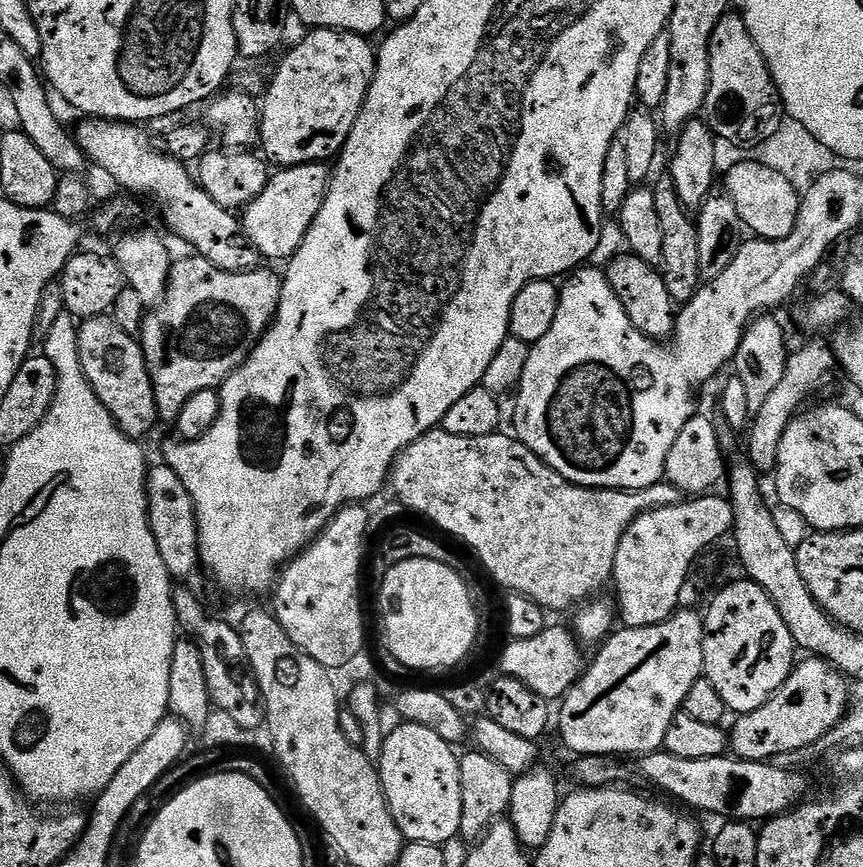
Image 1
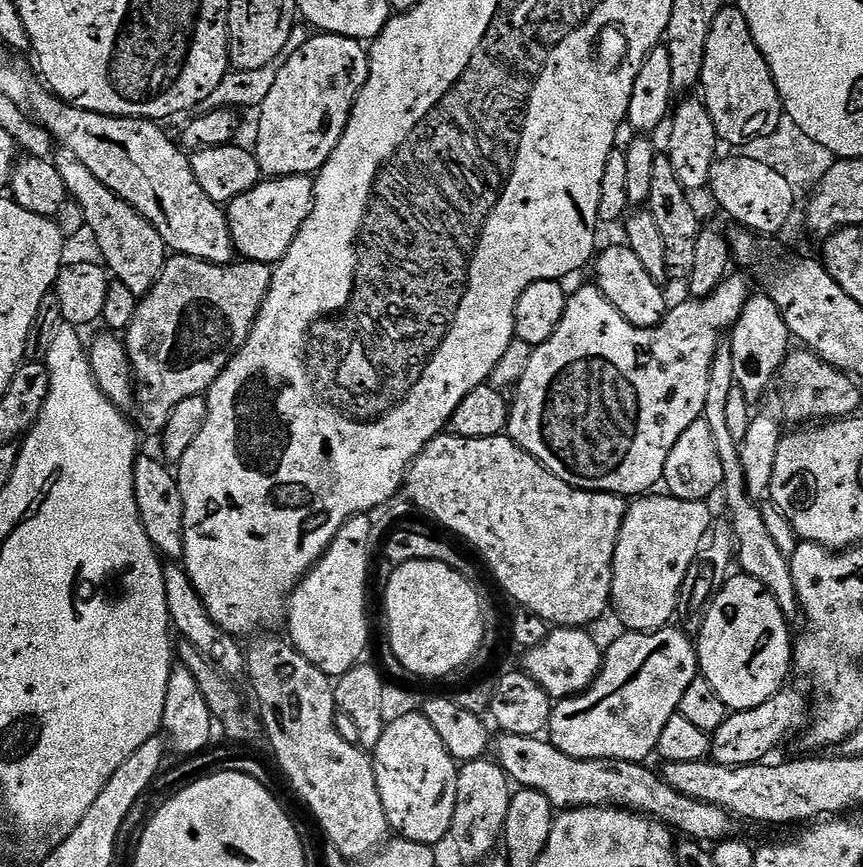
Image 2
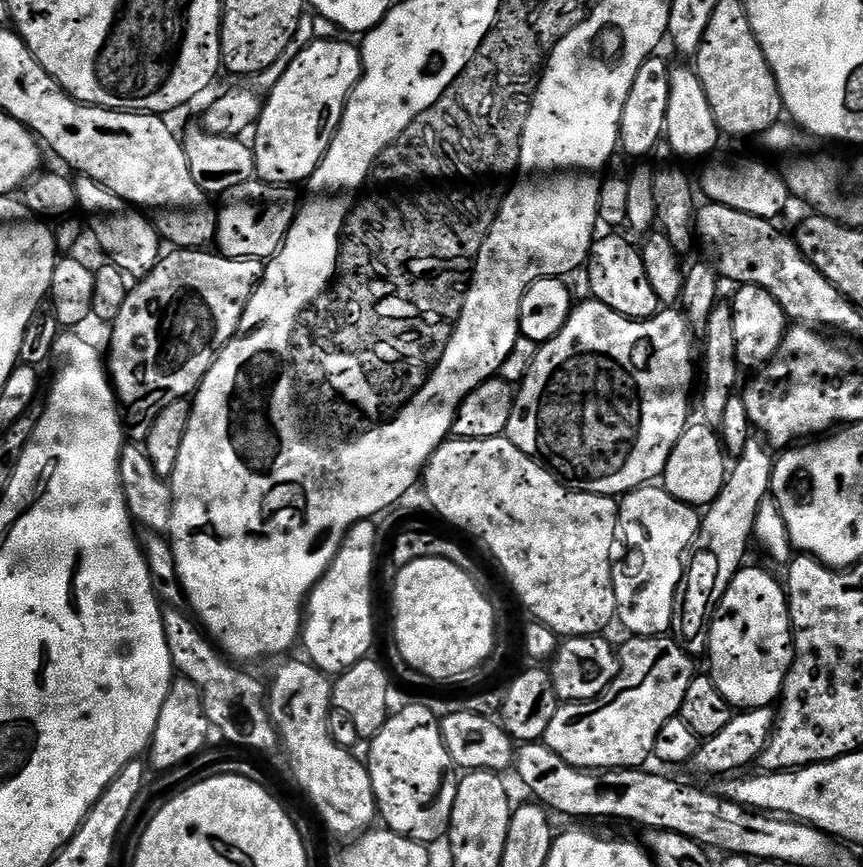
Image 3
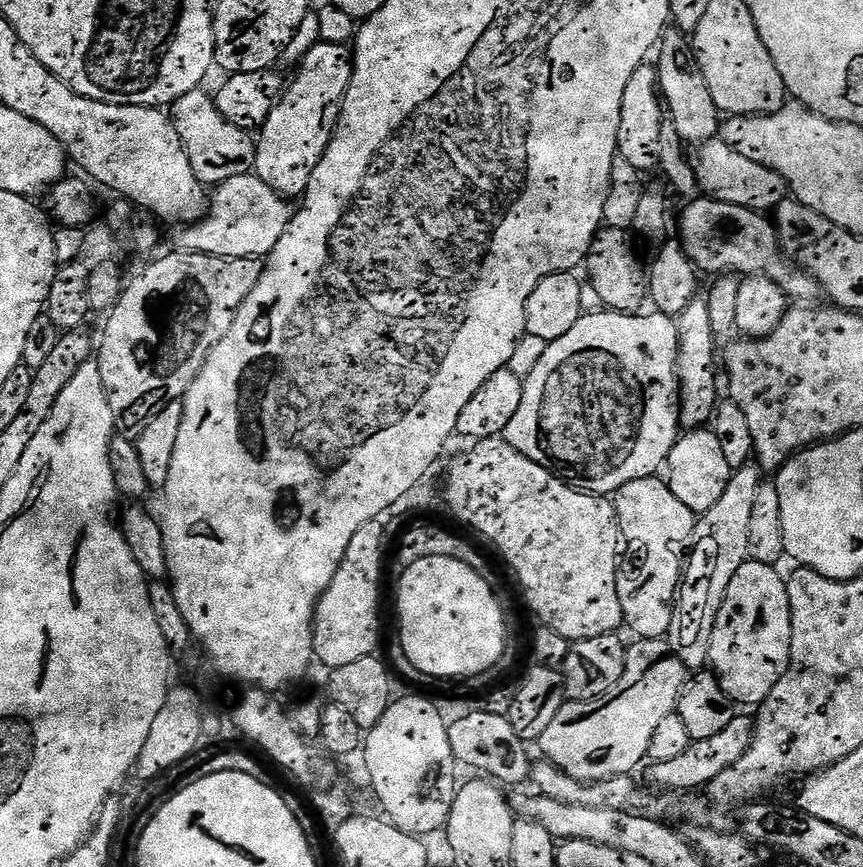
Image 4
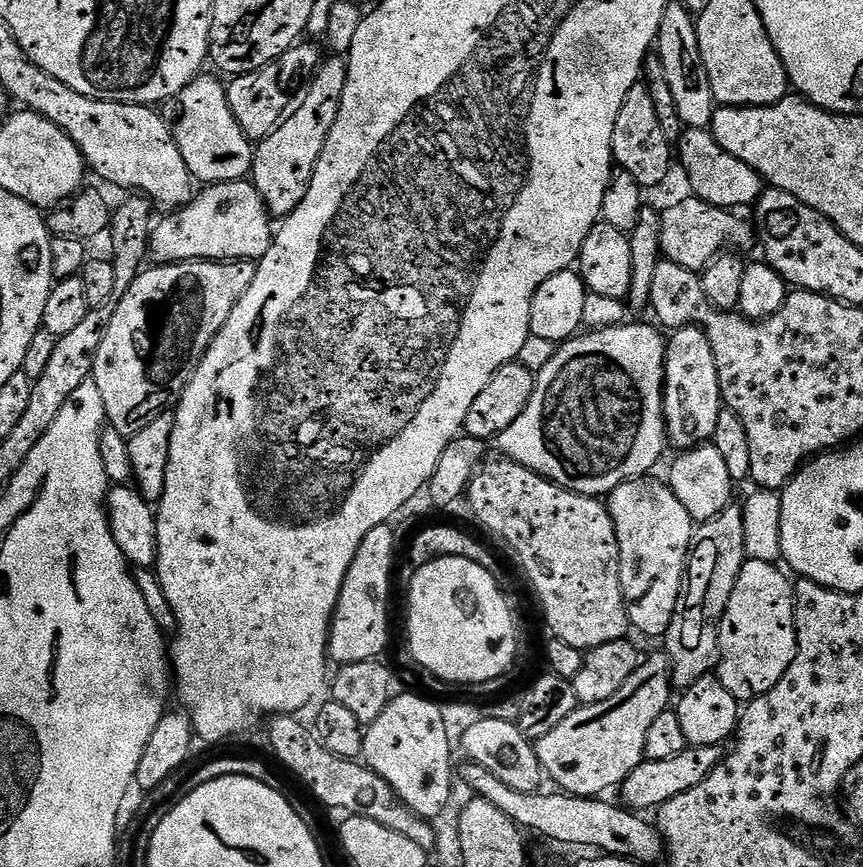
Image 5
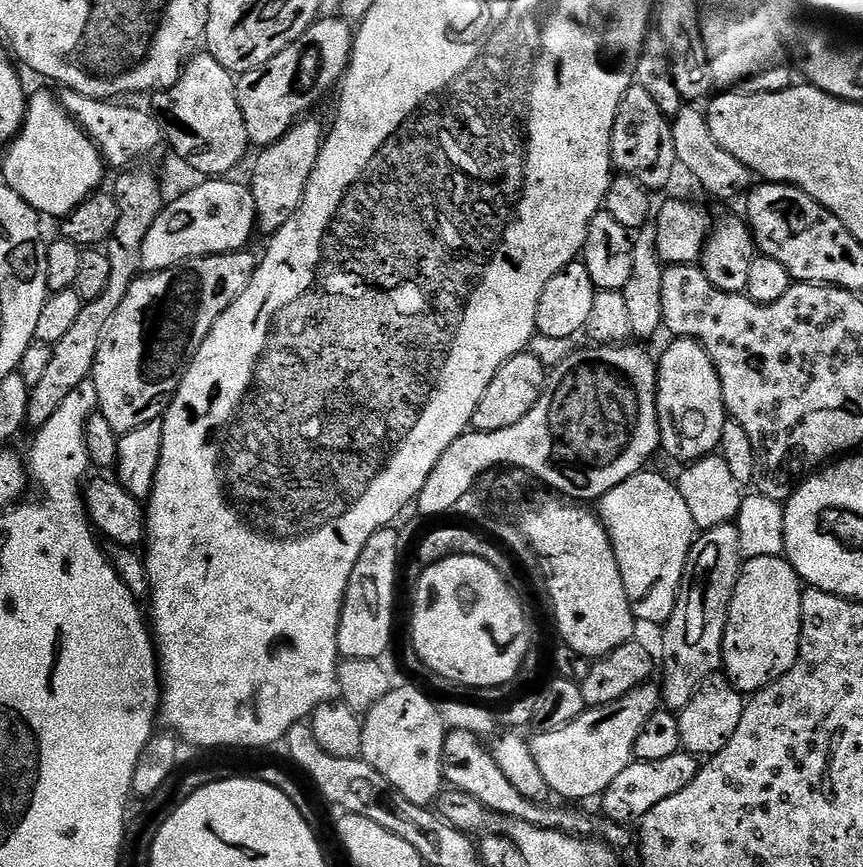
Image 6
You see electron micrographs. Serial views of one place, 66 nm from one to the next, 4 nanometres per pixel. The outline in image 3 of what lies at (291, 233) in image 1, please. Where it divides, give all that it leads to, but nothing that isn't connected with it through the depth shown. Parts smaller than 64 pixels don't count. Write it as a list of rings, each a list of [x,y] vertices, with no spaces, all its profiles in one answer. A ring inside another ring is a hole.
[[[259,178],[231,188],[225,202],[218,208],[215,247],[221,256],[267,261],[284,245],[288,228],[296,221],[298,203],[291,187],[266,184]]]

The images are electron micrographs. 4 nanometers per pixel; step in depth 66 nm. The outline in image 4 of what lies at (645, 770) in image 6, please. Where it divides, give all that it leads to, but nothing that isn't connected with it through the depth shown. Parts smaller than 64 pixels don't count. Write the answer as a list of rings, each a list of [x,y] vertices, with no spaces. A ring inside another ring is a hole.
[[[737,714],[730,722],[730,726],[726,726],[726,730],[713,734],[711,738],[694,740],[682,755],[670,762],[652,764],[649,767],[647,783],[664,794],[692,794],[700,790],[696,788],[707,789],[714,782],[714,778],[722,774],[722,770],[730,770],[730,766],[734,766],[734,762],[738,762],[738,758],[746,754],[753,731],[753,717]]]

